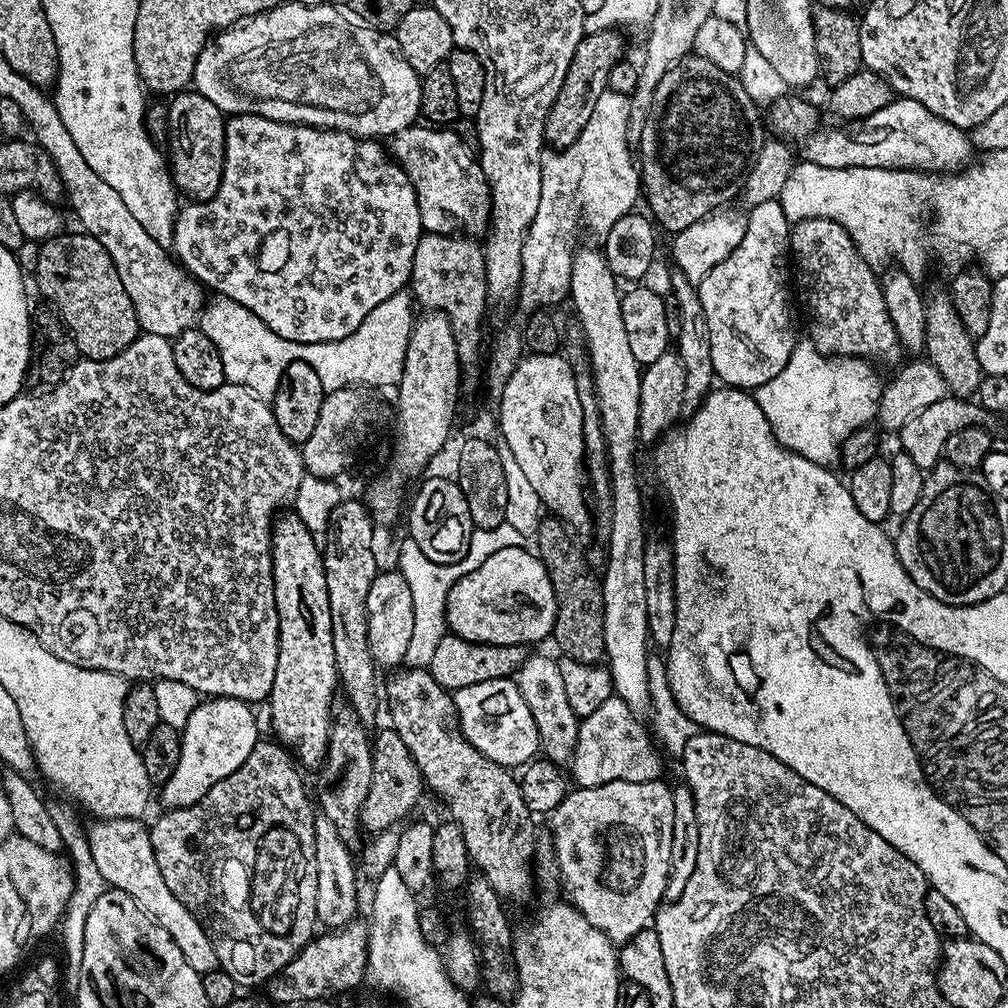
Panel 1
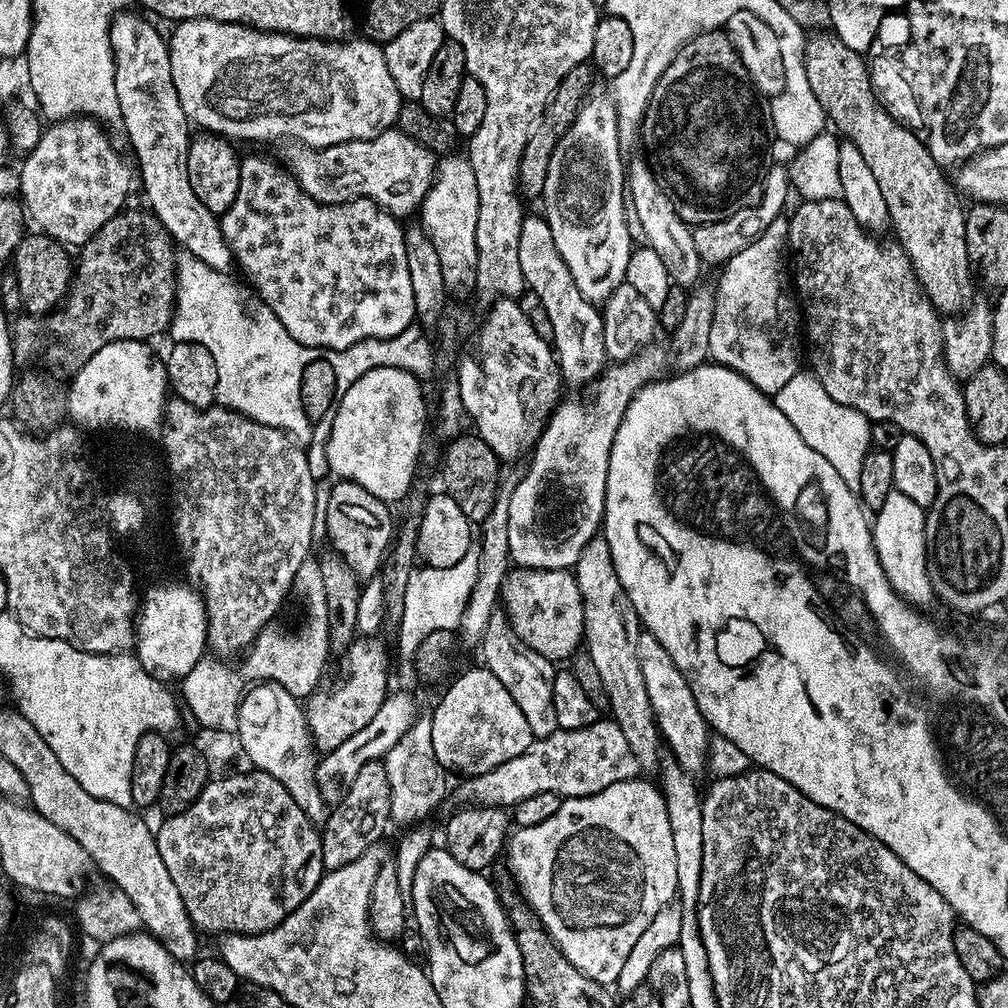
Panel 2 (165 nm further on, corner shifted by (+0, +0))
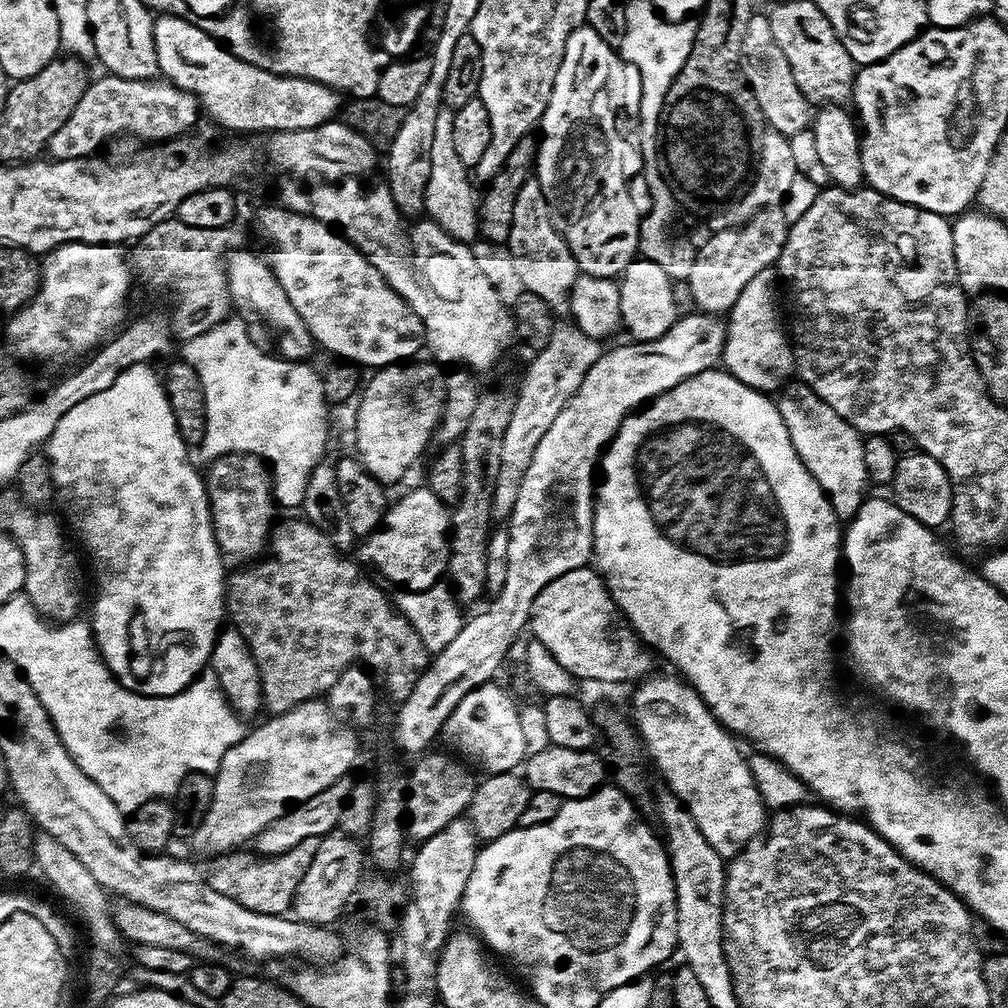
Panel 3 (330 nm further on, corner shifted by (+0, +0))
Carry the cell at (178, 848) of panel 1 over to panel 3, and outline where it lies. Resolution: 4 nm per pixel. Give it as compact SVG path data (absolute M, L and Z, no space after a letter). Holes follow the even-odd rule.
M306 838L306 842L298 842L282 855L267 858L257 858L251 851L244 852L248 850L226 852L217 855L211 861L213 864L206 868L206 879L210 887L218 890L218 894L226 894L226 898L234 898L234 902L246 906L246 910L278 916L291 909L294 890L298 890L298 882L302 882L302 874L306 874L310 862L314 862L314 854L318 854L319 845L319 839Z

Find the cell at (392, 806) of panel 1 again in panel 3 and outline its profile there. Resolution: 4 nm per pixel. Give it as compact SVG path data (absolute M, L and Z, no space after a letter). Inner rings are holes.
M340 830L319 837L318 854L314 854L314 862L310 862L306 874L302 874L302 882L298 882L298 890L294 890L290 912L295 919L304 924L335 925L335 920L343 914L348 899L355 892L366 865L361 843L359 846L354 840L357 839Z

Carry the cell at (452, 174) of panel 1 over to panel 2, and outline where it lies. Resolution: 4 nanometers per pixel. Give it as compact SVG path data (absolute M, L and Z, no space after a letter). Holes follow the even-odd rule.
M389 130L378 134L373 140L347 140L325 148L300 146L288 156L287 167L290 169L300 188L307 196L319 204L343 204L346 200L373 200L377 206L384 208L397 218L405 218L417 211L423 204L430 186L436 181L438 156L435 151L420 144L399 130Z

